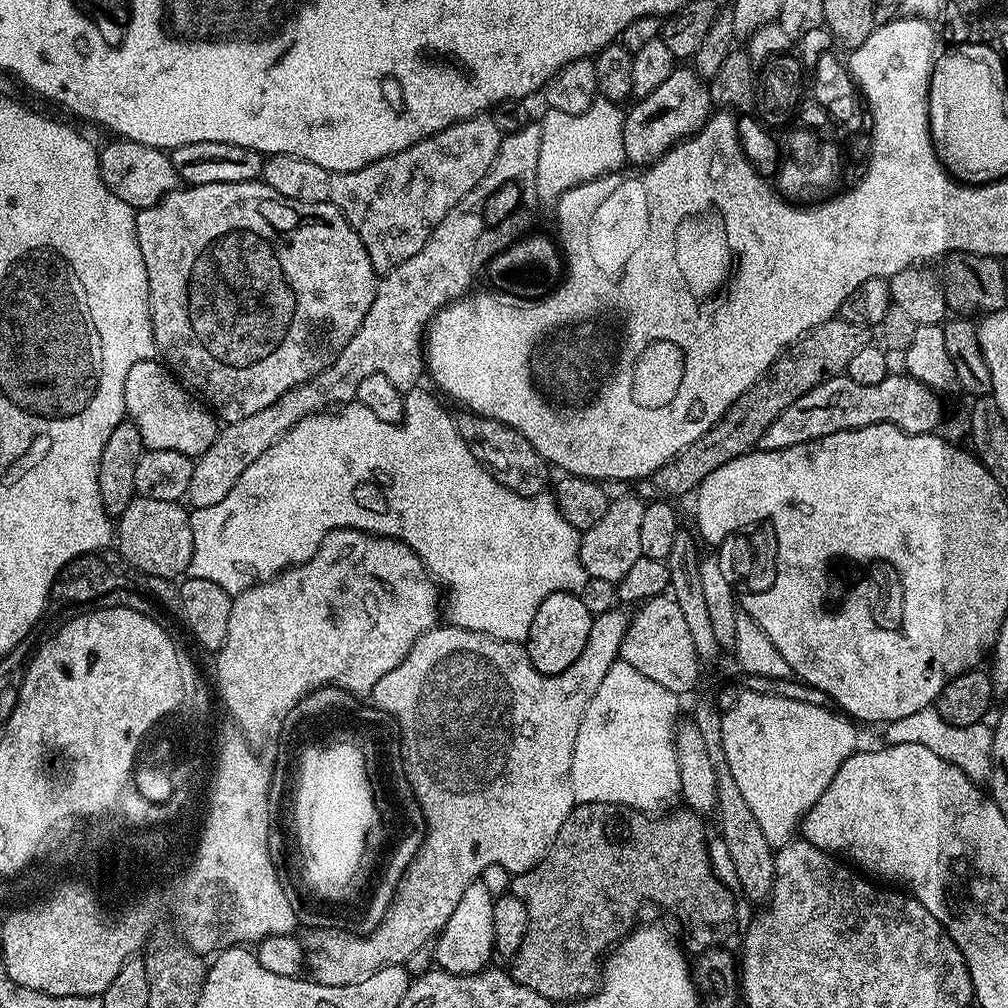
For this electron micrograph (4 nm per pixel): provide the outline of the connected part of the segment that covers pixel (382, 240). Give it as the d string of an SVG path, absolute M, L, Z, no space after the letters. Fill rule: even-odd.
M491 115L459 120L406 150L362 166L362 170L335 173L328 200L350 222L354 234L362 238L376 273L389 272L394 266L402 266L406 258L414 258L426 246L438 222L482 182L492 168L501 139Z

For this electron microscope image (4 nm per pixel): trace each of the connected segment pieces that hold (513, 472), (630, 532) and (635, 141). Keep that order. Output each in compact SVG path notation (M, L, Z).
M475 414L459 417L458 427L462 438L468 441L468 449L480 459L480 463L500 485L524 497L541 495L547 489L545 486L548 482L549 465L538 454L538 450L534 450L534 446L526 442L521 432L502 422L491 420L489 416Z
M620 496L609 503L606 514L602 514L600 521L590 530L583 533L580 538L580 561L586 570L586 574L593 581L601 580L604 584L615 586L638 562L640 547L642 546L642 514L644 513L645 501L636 496Z
M676 66L673 67L670 78L658 86L658 90L650 90L650 94L639 97L632 109L627 109L624 118L624 129L622 130L622 142L624 143L624 159L629 165L651 166L671 152L675 144L679 144L693 136L697 130L707 122L708 117L714 111L712 95L708 92L708 84L705 77L699 76L695 67Z

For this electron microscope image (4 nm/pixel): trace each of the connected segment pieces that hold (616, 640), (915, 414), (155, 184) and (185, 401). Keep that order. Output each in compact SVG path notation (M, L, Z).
M623 607L608 608L605 612L597 611L592 617L590 626L590 638L586 638L586 647L578 658L562 674L557 676L547 676L542 674L530 662L528 649L523 643L514 640L499 640L490 634L482 634L478 630L466 630L465 628L454 628L451 626L437 626L431 628L406 654L390 674L385 674L383 678L378 678L378 682L373 686L370 693L370 700L376 708L390 715L397 722L400 736L401 761L404 763L406 782L409 783L410 790L417 800L421 813L424 816L424 840L413 860L406 866L405 872L401 874L397 884L396 893L393 894L389 908L385 912L380 924L367 935L359 935L355 932L341 931L319 931L312 930L307 933L308 937L302 940L302 955L306 965L306 972L311 979L326 986L350 986L354 982L362 982L362 978L370 978L378 970L386 966L395 964L407 965L410 954L414 954L420 948L428 948L440 935L441 930L450 922L450 914L454 914L454 906L458 906L462 898L462 890L471 884L473 880L483 877L484 868L493 864L496 868L505 868L508 874L519 874L529 872L538 861L540 861L548 848L554 842L558 830L562 830L562 822L571 814L576 807L574 790L570 782L570 766L574 758L574 742L578 738L578 726L582 726L582 718L586 714L586 706L590 706L590 698L598 694L598 686L602 686L602 678L606 678L606 670L614 666L614 662L620 659L620 647L622 638L628 629L629 613Z
M846 374L833 380L823 380L814 390L802 394L798 402L790 402L762 434L759 447L763 451L786 450L802 442L822 438L826 434L854 431L875 424L893 424L910 434L932 434L937 431L944 408L940 405L941 397L907 374L890 374L874 386L862 386L851 380Z
M123 138L113 141L113 144L99 149L100 173L102 182L106 182L108 189L118 198L122 198L122 202L137 210L149 208L160 203L163 196L176 191L178 177L172 165L172 157L165 149L151 148Z
M157 359L136 362L126 376L123 392L125 411L129 419L139 426L145 449L174 449L199 458L218 436L220 424L217 417L166 364Z

